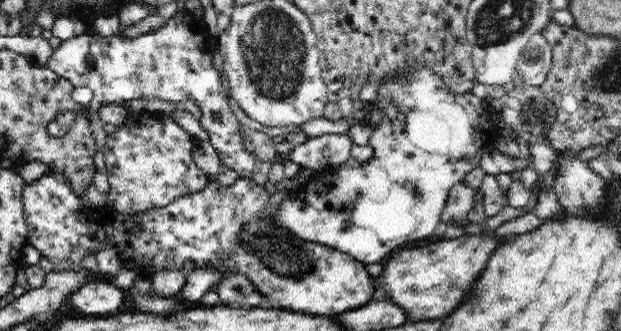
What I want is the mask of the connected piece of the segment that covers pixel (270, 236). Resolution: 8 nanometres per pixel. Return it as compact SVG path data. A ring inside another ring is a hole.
M49 170L42 178L25 184L23 209L28 227L28 242L51 262L54 271L80 270L85 256L96 255L102 247L109 246L124 259L124 263L133 260L141 265L144 272L154 273L162 269L190 272L212 263L222 272L240 273L266 297L268 306L272 308L314 315L338 315L368 304L374 298L376 286L374 278L364 268L364 263L335 248L295 238L283 228L279 228L272 219L274 209L268 201L270 196L264 186L248 177L240 177L230 186L223 185L218 179L210 179L204 190L174 200L174 203L164 208L136 215L135 220L132 220L132 215L121 214L106 205L103 207L108 214L106 225L93 226L87 209L82 205L80 197L73 194L67 180L59 172Z

